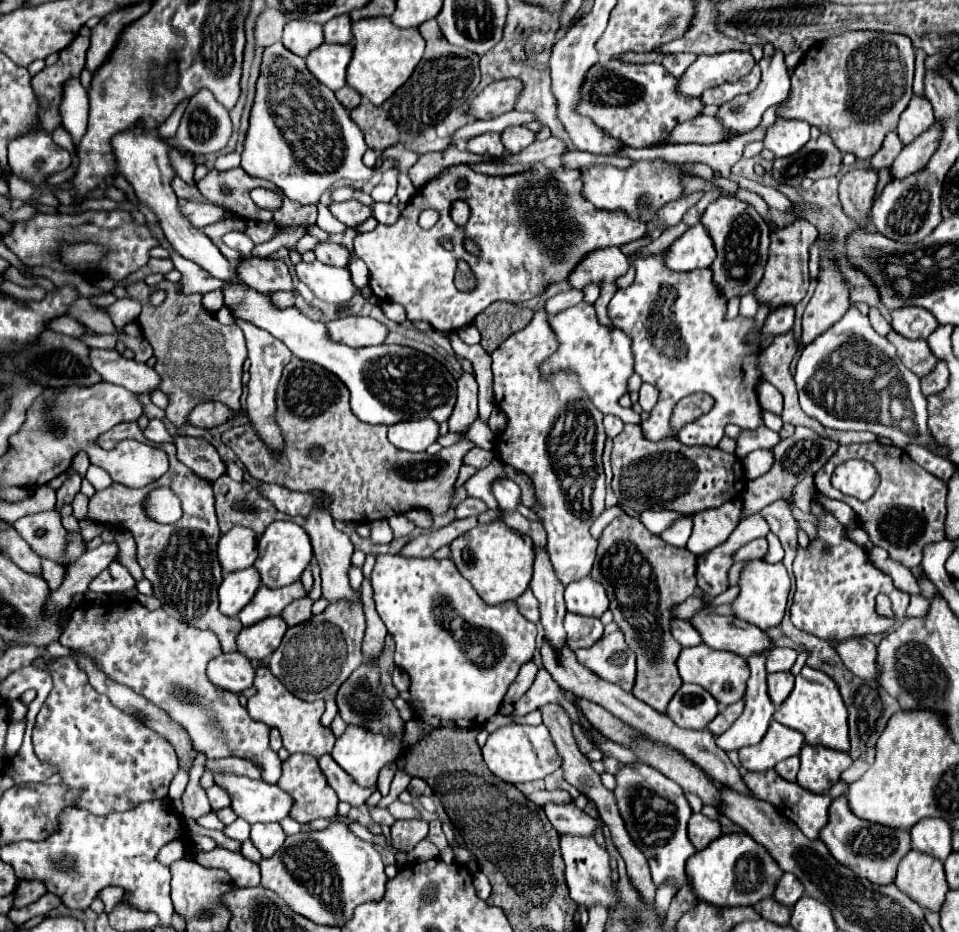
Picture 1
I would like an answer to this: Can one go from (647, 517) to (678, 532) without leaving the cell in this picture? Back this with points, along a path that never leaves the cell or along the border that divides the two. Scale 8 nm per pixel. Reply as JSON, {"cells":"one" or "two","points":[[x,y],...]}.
{"cells":"two","points":[[660,536],[663,531],[669,529],[679,519],[692,518]]}

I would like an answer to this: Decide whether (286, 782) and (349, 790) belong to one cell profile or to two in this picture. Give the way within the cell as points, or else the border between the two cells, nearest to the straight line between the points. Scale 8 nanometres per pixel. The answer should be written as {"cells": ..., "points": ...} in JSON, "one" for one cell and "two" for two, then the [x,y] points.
{"cells":"two","points":[[318,760],[319,767],[321,767],[323,773],[325,774],[325,777],[327,778],[327,783],[335,790],[337,797],[340,799],[340,802]]}

